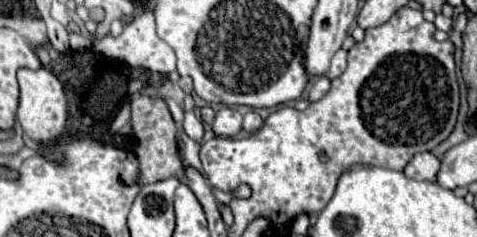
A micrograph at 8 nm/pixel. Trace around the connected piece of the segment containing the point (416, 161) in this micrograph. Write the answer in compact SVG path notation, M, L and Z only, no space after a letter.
M418 153L418 155L414 155L414 159L410 159L410 163L404 167L402 173L410 179L434 181L438 167L440 167L438 157L434 157L432 153Z

